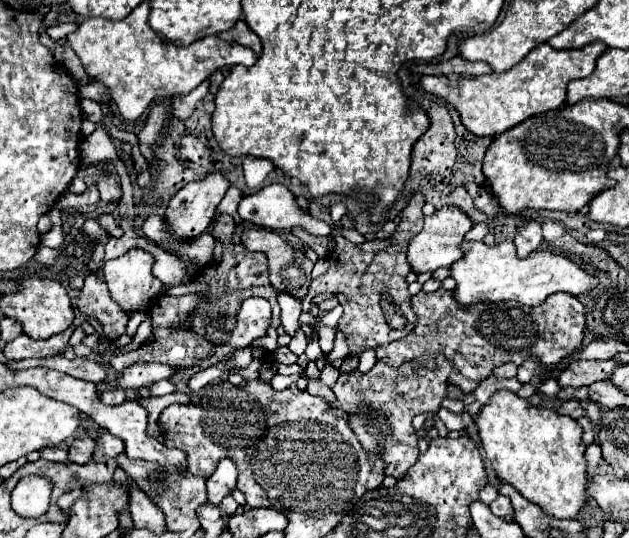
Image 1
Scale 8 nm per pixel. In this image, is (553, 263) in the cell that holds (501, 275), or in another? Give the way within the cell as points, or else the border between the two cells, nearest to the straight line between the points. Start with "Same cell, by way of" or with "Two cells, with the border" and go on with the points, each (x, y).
Same cell, by way of (527, 271)

